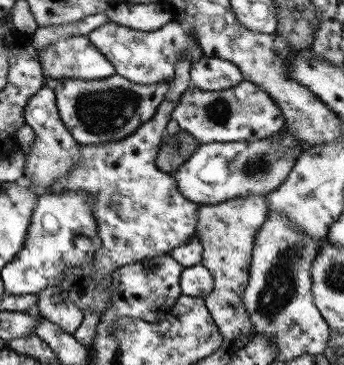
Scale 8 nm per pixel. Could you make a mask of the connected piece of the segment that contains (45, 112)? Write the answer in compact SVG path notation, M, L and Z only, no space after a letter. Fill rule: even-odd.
M51 84L42 87L28 102L25 108L25 124L28 124L36 134L34 145L30 148L30 153L25 154L25 182L31 183L46 193L52 188L52 184L62 178L68 176L71 168L80 160L80 144L74 141L70 132L66 129L66 125L60 119L58 113L57 98Z

